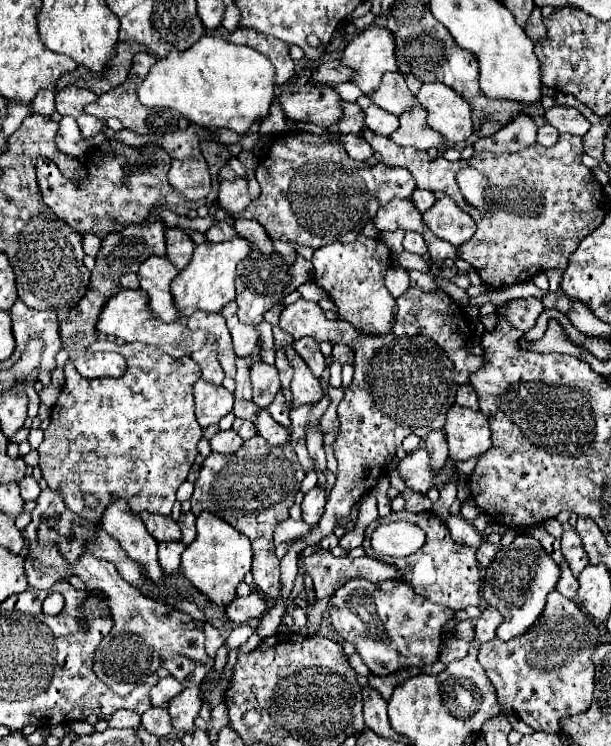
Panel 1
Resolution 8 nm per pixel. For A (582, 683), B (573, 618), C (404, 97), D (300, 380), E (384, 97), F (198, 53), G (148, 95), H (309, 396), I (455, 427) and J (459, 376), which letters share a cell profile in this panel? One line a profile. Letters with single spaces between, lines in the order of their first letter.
A B
C E
D H
F G
I
J

